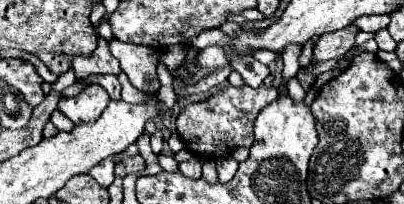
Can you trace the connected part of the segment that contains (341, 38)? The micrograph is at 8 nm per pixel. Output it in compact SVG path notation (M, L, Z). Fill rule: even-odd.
M351 24L348 27L326 33L318 39L318 43L314 45L314 55L312 61L314 63L324 63L328 59L338 59L342 55L346 55L355 45L355 36L360 29Z

